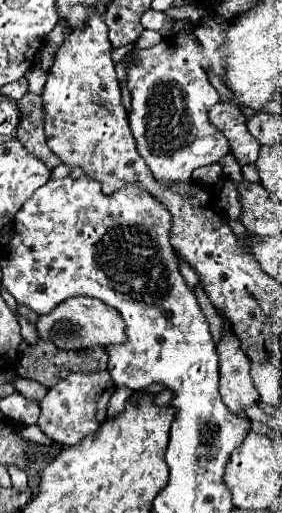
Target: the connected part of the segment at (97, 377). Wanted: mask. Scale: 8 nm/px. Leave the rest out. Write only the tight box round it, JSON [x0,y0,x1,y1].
[38,371,116,447]

